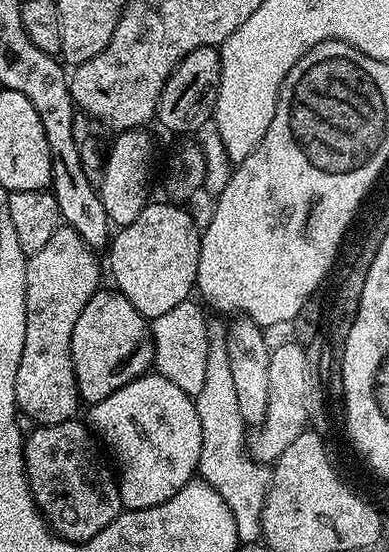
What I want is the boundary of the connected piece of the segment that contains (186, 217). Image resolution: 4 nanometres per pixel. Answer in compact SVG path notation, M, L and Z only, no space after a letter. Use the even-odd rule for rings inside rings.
M147 204L133 223L112 234L107 246L107 269L113 272L112 284L147 319L166 314L171 307L190 300L197 284L202 230L199 225L197 229L185 207L168 204Z

